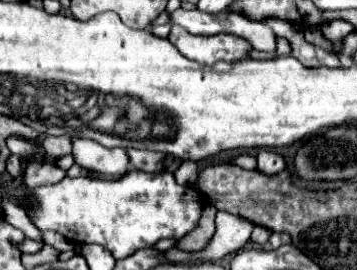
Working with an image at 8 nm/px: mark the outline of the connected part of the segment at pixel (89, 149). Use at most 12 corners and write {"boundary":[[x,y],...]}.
{"boundary":[[73,139],[83,169],[113,175],[129,171],[125,149]]}

